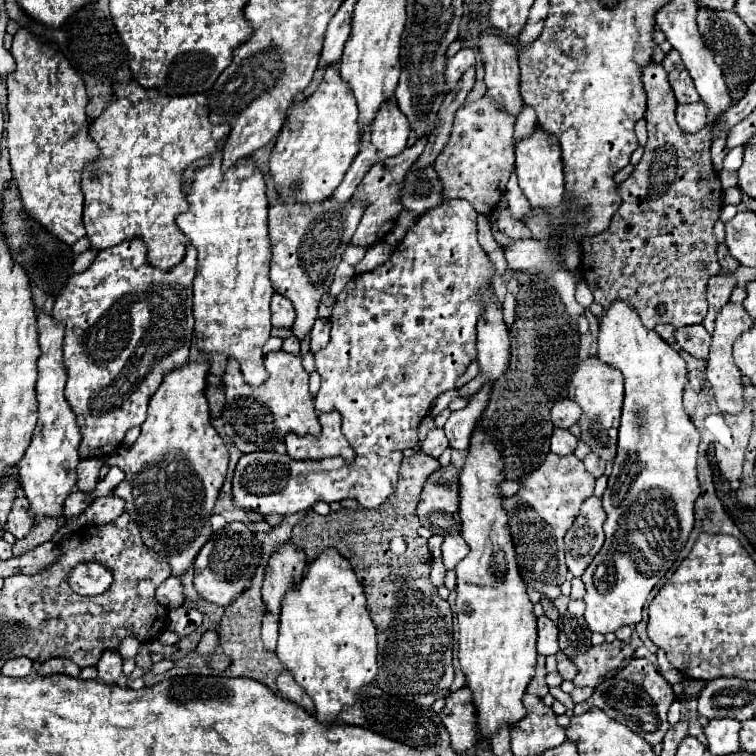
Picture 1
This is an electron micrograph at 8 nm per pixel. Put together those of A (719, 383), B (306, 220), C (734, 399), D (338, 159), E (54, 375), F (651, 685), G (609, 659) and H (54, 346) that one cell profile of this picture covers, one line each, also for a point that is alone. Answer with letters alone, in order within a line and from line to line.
A C
B
D
E H
F
G

